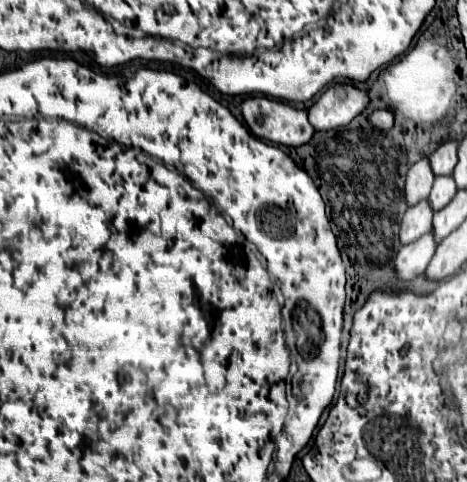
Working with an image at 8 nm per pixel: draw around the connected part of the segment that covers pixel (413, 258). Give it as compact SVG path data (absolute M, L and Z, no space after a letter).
M424 234L418 242L412 242L410 246L402 246L394 258L394 270L396 270L396 278L410 282L416 276L420 276L428 262L432 260L436 250L436 242L434 238L430 238L430 234Z

